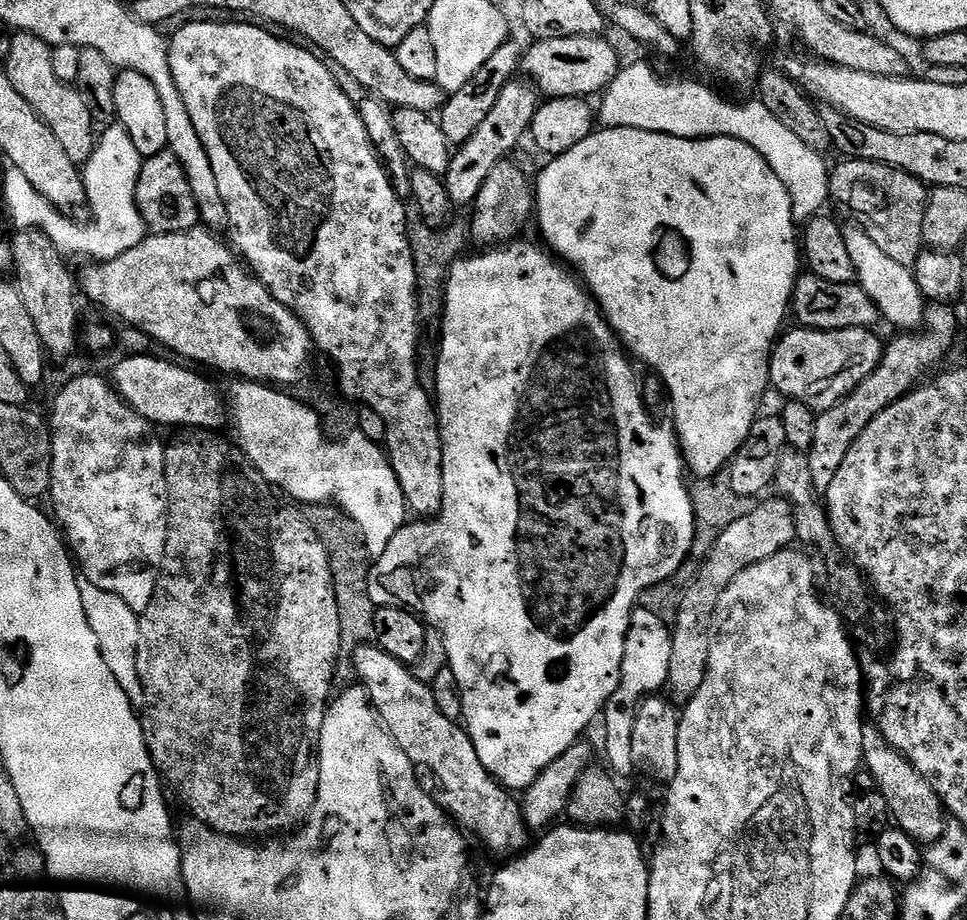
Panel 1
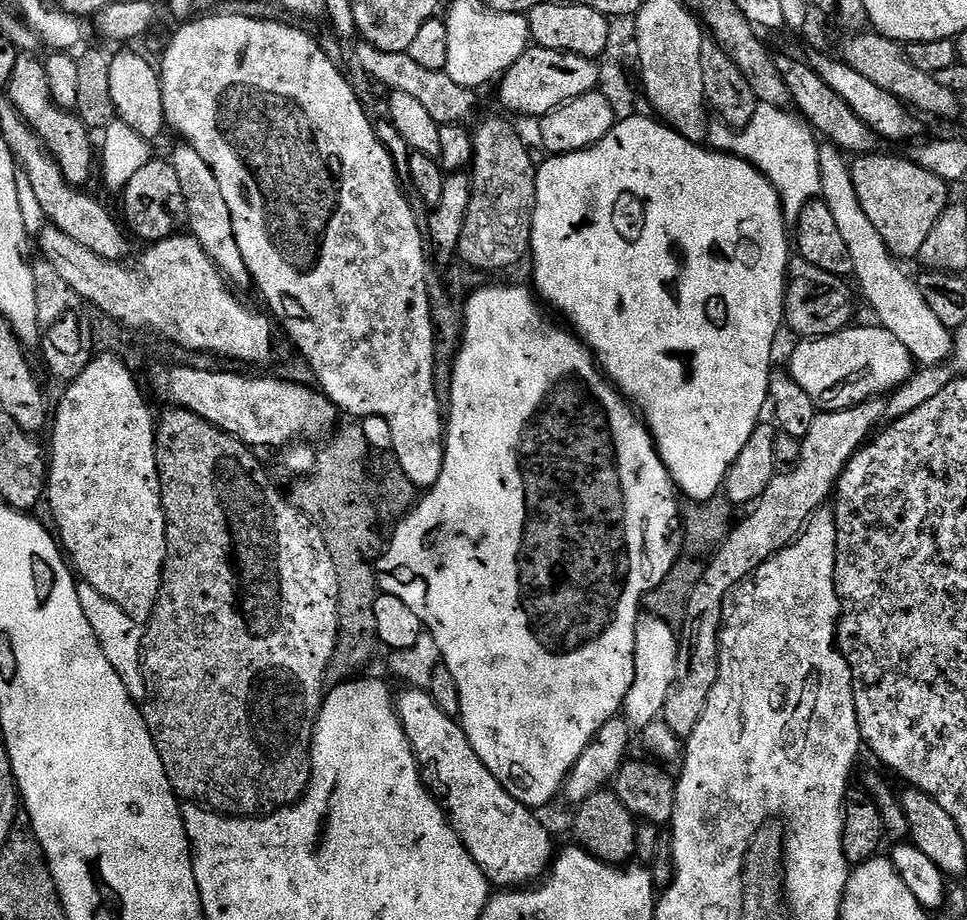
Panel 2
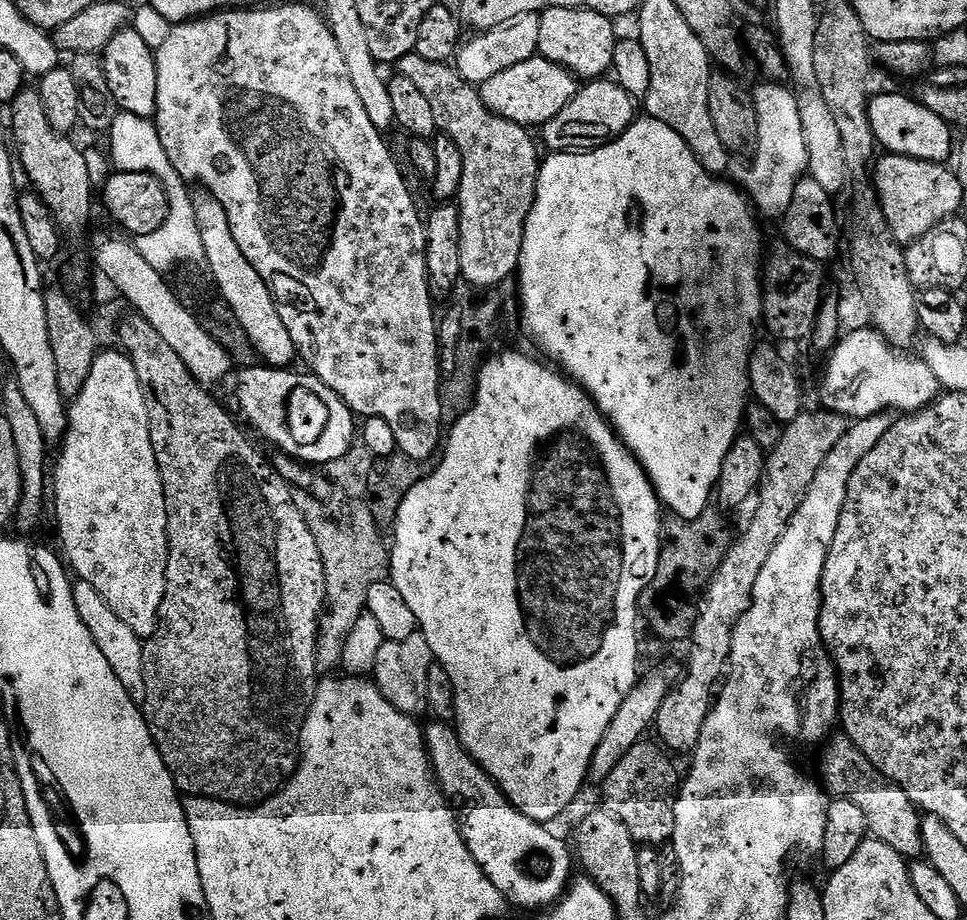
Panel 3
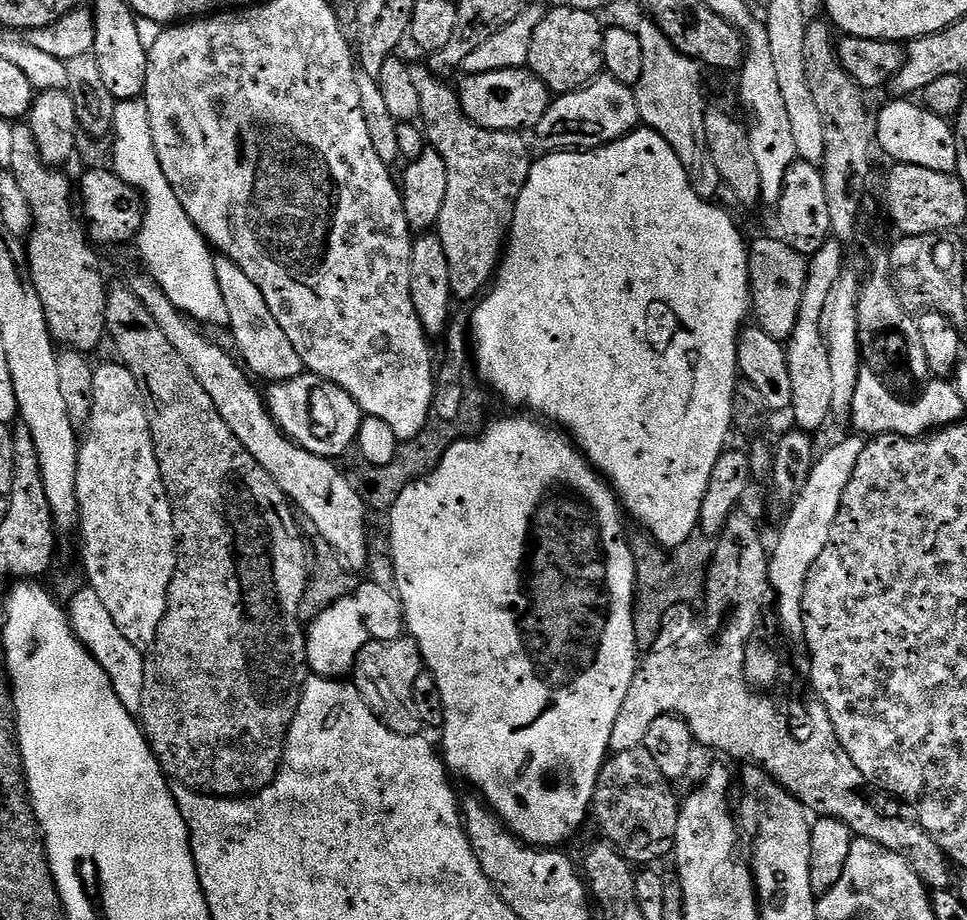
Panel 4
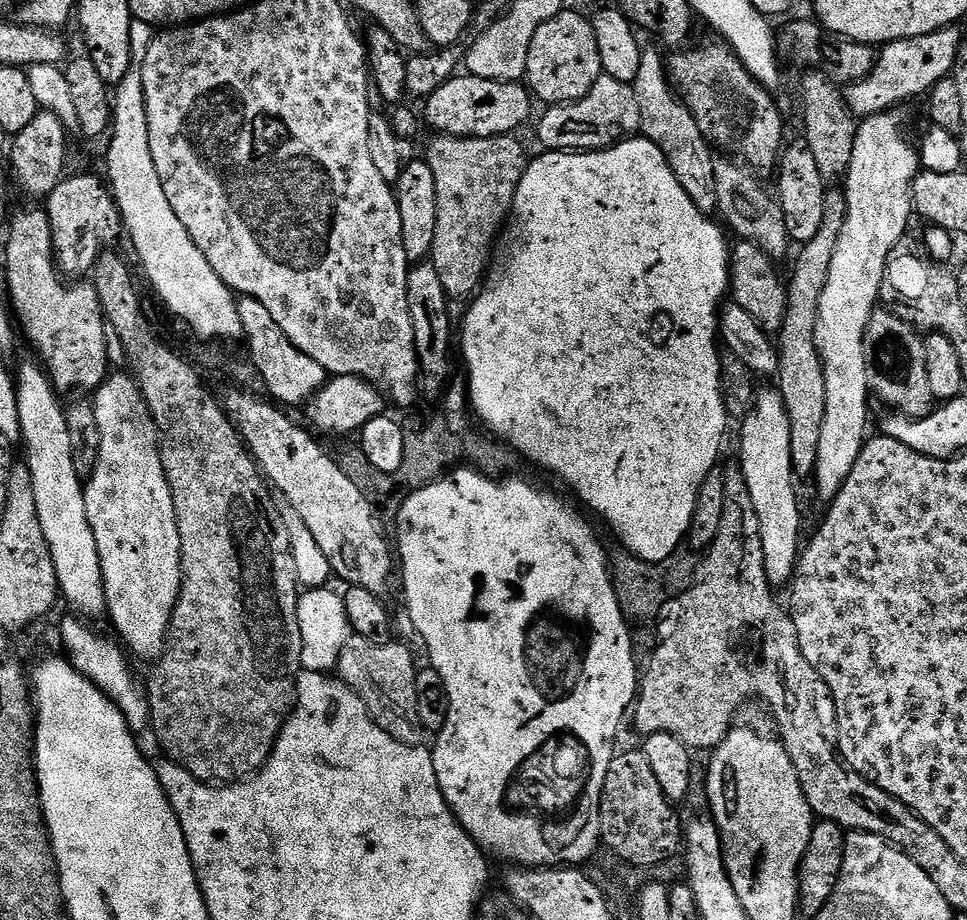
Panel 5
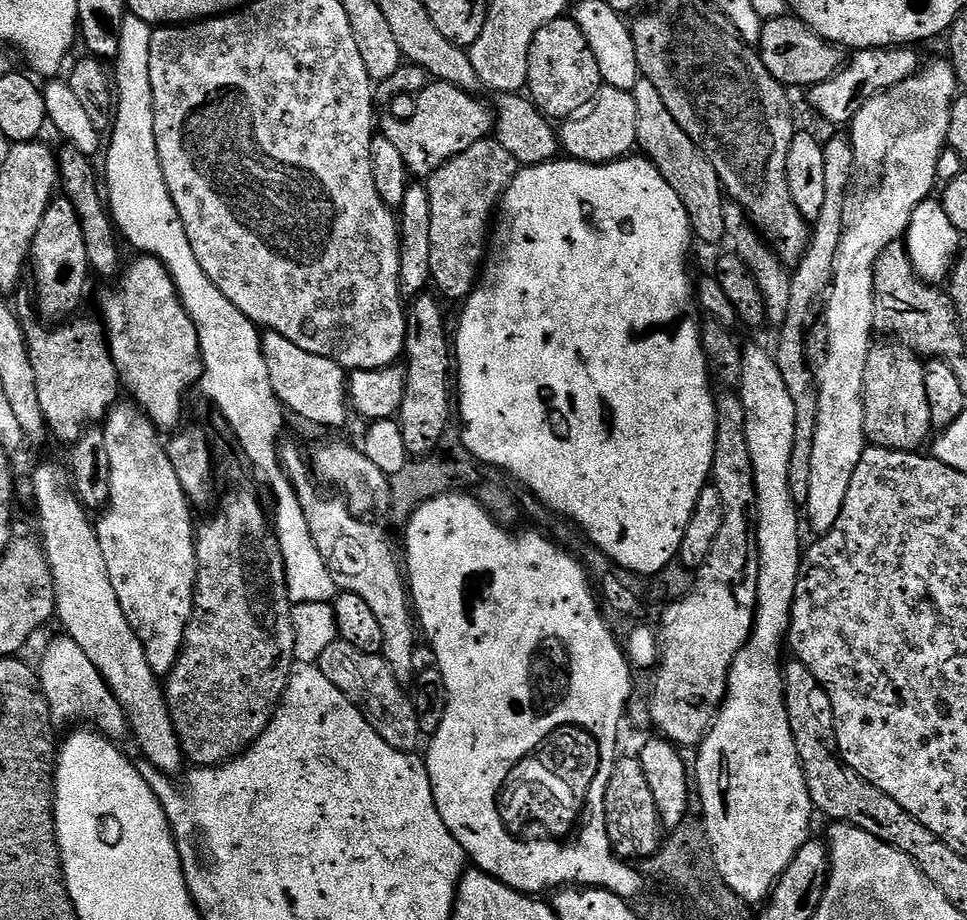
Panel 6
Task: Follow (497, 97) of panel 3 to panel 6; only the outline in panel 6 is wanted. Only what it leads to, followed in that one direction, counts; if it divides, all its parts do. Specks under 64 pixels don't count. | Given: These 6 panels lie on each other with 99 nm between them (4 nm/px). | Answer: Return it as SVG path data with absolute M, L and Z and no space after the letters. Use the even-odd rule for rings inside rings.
M445 80L429 82L416 96L414 118L399 120L391 114L379 121L383 139L391 142L402 154L409 173L416 178L433 176L441 166L458 154L470 150L480 140L489 139L494 132L494 112L480 101L479 95L448 84Z

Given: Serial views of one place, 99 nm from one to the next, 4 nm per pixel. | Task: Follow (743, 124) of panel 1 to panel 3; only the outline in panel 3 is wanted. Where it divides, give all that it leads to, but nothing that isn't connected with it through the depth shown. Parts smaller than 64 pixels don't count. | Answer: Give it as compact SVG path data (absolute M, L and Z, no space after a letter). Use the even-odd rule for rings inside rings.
M760 82L756 92L751 93L752 105L756 108L756 142L752 156L752 181L747 191L751 203L761 217L783 221L790 201L794 198L794 186L806 175L806 141L802 138L802 120L798 118L796 93L784 84Z

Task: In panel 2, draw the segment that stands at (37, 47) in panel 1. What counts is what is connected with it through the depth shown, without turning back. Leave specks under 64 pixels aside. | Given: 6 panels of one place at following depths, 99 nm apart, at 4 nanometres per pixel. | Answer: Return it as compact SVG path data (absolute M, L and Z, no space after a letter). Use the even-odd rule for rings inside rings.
M21 52L18 62L14 62L14 71L10 73L6 99L16 107L18 114L56 160L66 182L73 186L84 186L92 176L93 133L80 121L75 111L58 107L54 98L50 98L50 82L46 82L44 60L38 57L31 52Z

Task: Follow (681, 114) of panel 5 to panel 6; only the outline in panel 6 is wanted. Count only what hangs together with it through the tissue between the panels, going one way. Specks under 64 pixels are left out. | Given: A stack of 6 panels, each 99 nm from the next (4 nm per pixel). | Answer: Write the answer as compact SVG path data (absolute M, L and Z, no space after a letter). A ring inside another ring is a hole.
M640 78L631 90L634 102L638 106L638 138L639 151L651 160L652 165L674 186L674 194L682 198L682 206L686 206L688 217L692 223L692 235L697 241L705 240L708 244L719 245L724 239L726 218L724 206L726 193L721 185L714 166L702 154L702 150L674 122L670 110L666 110L666 102L662 102L662 94L654 90L654 82Z

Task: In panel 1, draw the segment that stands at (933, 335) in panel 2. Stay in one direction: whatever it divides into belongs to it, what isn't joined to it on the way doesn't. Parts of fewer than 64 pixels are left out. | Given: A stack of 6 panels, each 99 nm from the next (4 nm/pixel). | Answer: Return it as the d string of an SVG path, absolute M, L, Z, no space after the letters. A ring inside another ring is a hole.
M851 227L844 228L844 237L846 238L846 254L850 254L850 259L854 262L856 283L862 290L866 290L866 294L870 294L870 298L878 306L885 325L893 324L894 327L900 328L896 330L904 334L919 329L924 323L926 301L924 295L918 290L918 282L911 268L894 262L894 258L888 257L863 228Z

